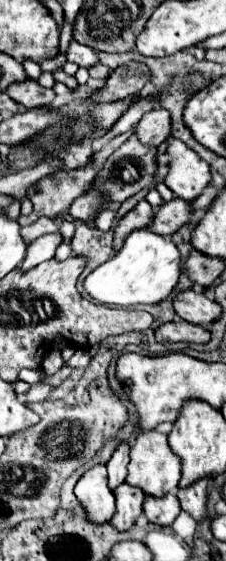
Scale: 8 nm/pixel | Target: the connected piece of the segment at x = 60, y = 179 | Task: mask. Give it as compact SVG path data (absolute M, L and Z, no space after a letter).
M133 125L129 130L129 133L125 133L125 135L119 135L119 137L115 137L115 139L111 139L103 149L99 149L91 159L93 161L89 161L87 163L87 167L81 167L81 169L63 169L63 171L57 171L55 175L49 175L49 177L45 177L45 179L41 179L37 185L41 185L41 189L37 191L37 193L33 193L33 197L29 197L31 199L31 203L33 203L33 211L29 213L29 215L21 215L19 217L19 221L21 221L21 225L29 225L29 223L33 223L33 221L37 221L39 217L53 217L55 213L59 213L59 211L67 211L71 203L82 195L89 183L93 181L93 177L97 175L97 169L101 169L101 165L107 161L107 157L125 141L125 139L129 139L133 131L135 131L137 125Z

